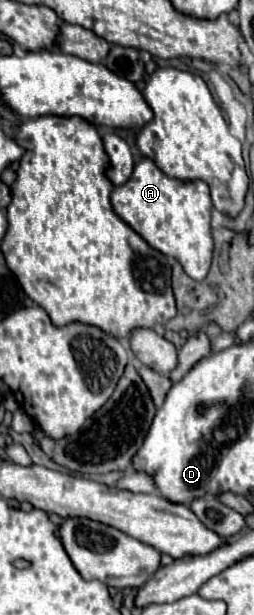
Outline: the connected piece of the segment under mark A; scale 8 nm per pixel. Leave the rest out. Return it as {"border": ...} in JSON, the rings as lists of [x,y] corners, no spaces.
{"border":[[[148,157],[134,167],[130,181],[112,191],[114,213],[126,221],[150,247],[180,261],[184,271],[200,281],[206,277],[212,261],[212,233],[210,233],[210,189],[204,181],[180,181],[162,173]]]}

